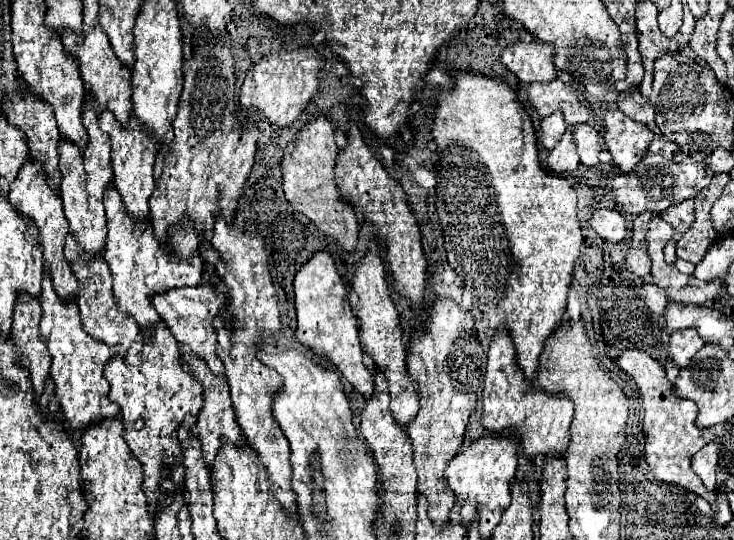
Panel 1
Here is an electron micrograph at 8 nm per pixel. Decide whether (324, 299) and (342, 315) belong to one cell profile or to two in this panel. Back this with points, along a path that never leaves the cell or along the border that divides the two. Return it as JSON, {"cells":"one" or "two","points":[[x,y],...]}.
{"cells":"one","points":[[331,309]]}

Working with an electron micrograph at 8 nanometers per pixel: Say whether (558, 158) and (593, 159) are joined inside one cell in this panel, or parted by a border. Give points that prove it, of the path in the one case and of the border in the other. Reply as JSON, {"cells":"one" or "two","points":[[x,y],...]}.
{"cells":"two","points":[[572,126],[572,138],[575,142],[577,153],[580,157],[580,164]]}

